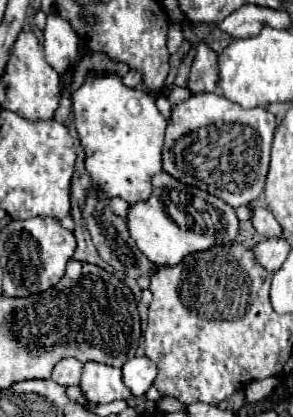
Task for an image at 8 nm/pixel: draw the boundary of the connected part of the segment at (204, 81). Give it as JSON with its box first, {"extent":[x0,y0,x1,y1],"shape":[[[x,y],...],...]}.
{"extent":[186,43,218,95],"shape":[[[200,43],[196,49],[196,59],[192,63],[186,87],[192,95],[214,93],[216,81],[218,81],[218,53],[214,53],[208,45]]]}

